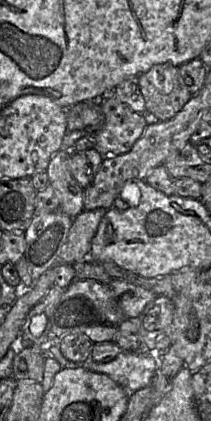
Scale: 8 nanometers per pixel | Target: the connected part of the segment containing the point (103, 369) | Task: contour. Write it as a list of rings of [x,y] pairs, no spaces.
[[[50,347],[42,351],[44,356],[54,358],[61,368],[84,367],[90,371],[109,376],[113,381],[130,394],[152,384],[158,370],[158,362],[153,352],[123,351],[115,359],[107,363],[96,363],[92,359],[84,363],[67,360],[59,348]]]

